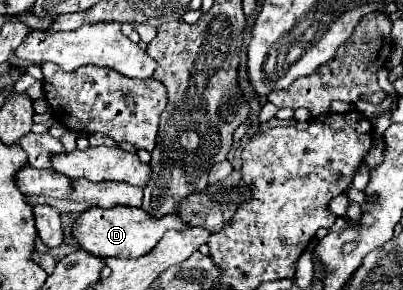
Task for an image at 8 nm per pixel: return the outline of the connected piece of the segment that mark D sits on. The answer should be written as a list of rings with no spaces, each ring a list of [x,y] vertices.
[[[113,206],[113,208],[91,208],[83,212],[73,226],[73,238],[79,246],[93,256],[115,256],[115,258],[139,258],[145,256],[149,250],[157,246],[167,230],[185,230],[187,224],[175,216],[165,214],[161,218],[153,218],[143,208],[129,208],[129,206]]]

